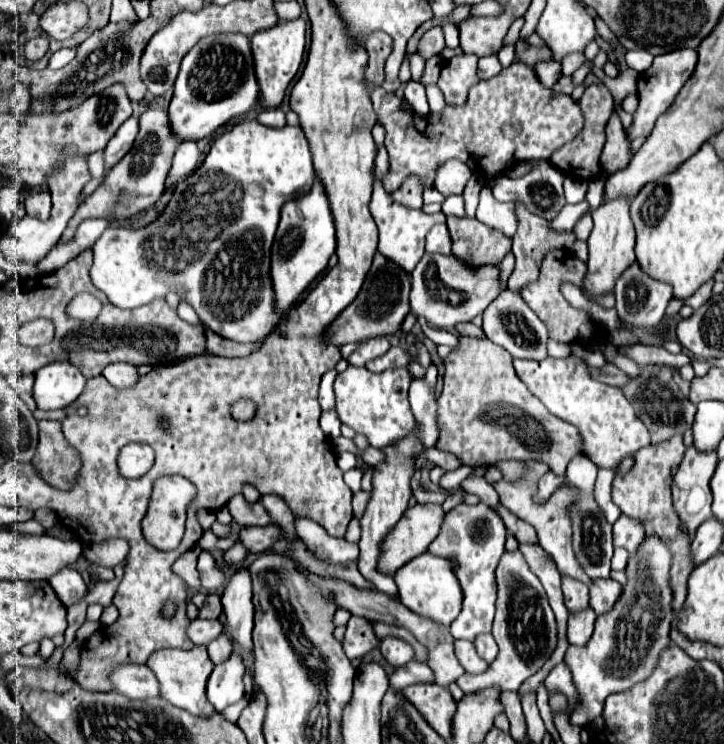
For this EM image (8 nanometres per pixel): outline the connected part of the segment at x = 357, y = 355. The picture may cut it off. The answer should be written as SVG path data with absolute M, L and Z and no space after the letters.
M373 337L365 343L361 343L351 355L349 355L349 363L355 365L355 367L363 367L367 361L375 359L375 357L381 357L389 351L389 341L387 337Z

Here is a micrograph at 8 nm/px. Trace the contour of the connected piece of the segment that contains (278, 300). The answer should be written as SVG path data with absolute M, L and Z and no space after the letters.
M319 181L311 191L295 201L289 201L281 211L279 229L271 249L271 281L275 293L275 311L287 311L295 305L301 293L325 271L329 257L335 253L335 225L329 209L325 189Z

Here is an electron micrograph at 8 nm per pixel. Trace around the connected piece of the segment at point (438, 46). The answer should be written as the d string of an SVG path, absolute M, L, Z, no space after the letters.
M433 27L429 29L421 41L419 41L419 53L427 59L431 55L437 55L441 49L445 47L445 41L443 41L443 29L441 27Z

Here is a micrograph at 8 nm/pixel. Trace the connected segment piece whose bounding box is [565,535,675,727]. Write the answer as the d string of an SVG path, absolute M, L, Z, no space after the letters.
M647 535L639 545L637 557L629 557L627 561L627 585L623 587L623 595L619 595L619 603L615 603L607 615L597 617L595 631L587 645L569 645L565 663L571 667L575 689L579 691L579 707L571 713L573 725L583 727L591 723L601 715L605 699L611 693L627 691L647 679L657 667L661 651L671 645L669 631L673 627L675 611L671 607L673 595L669 585L669 567L669 545L655 535Z

